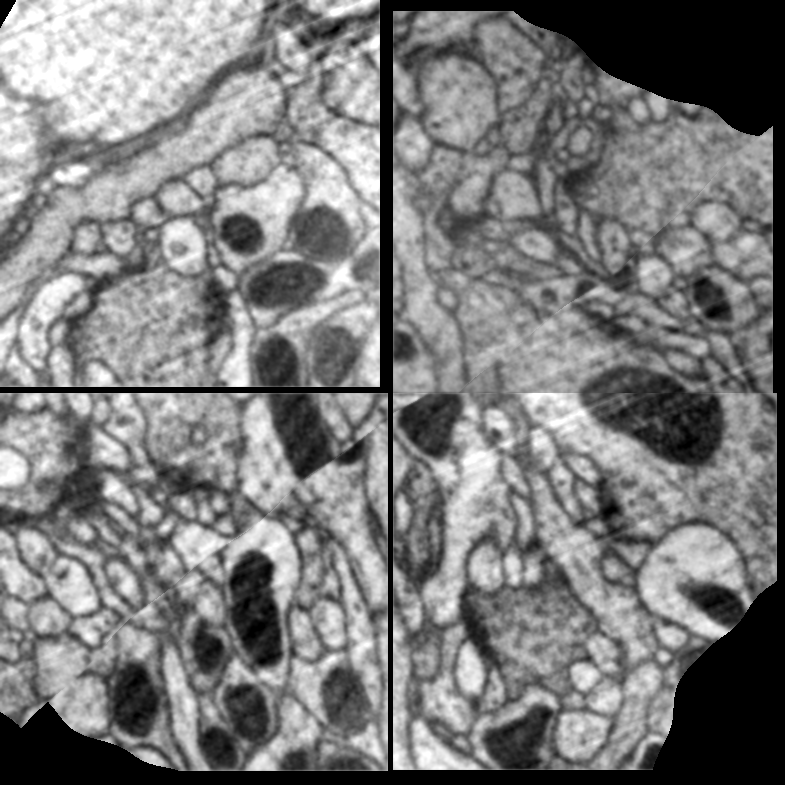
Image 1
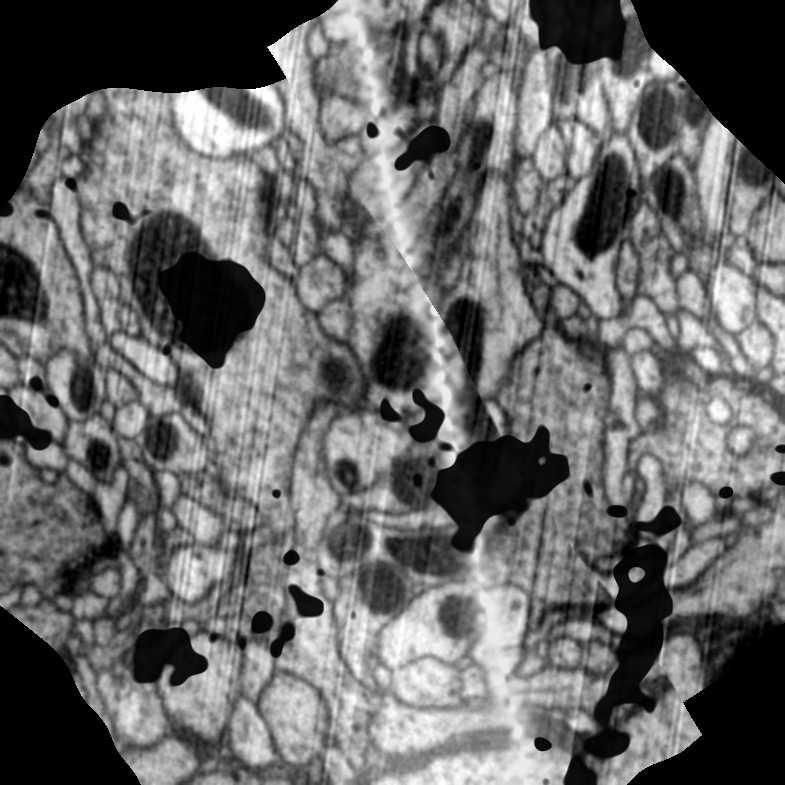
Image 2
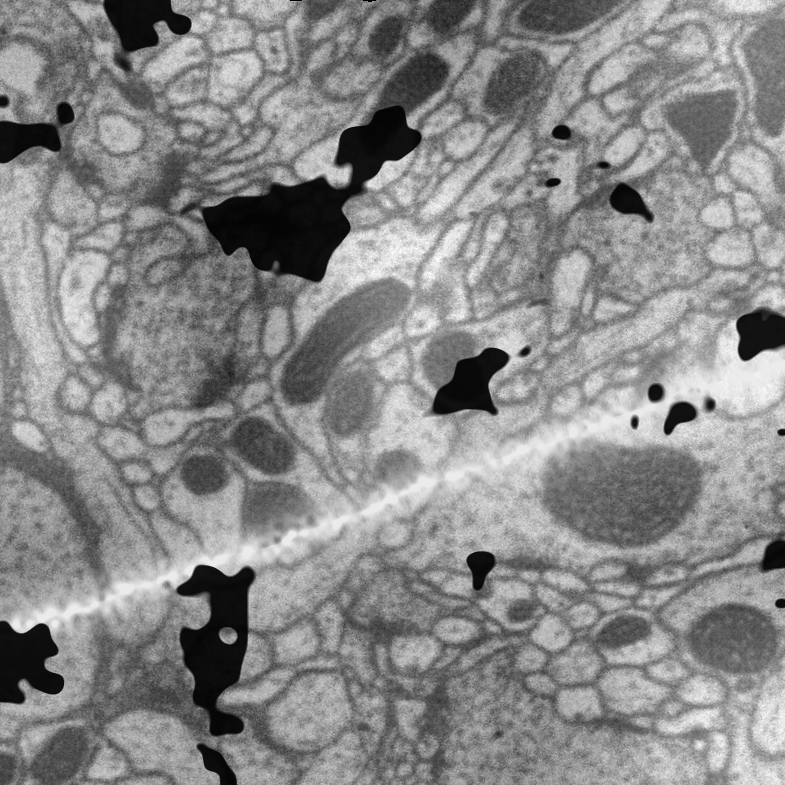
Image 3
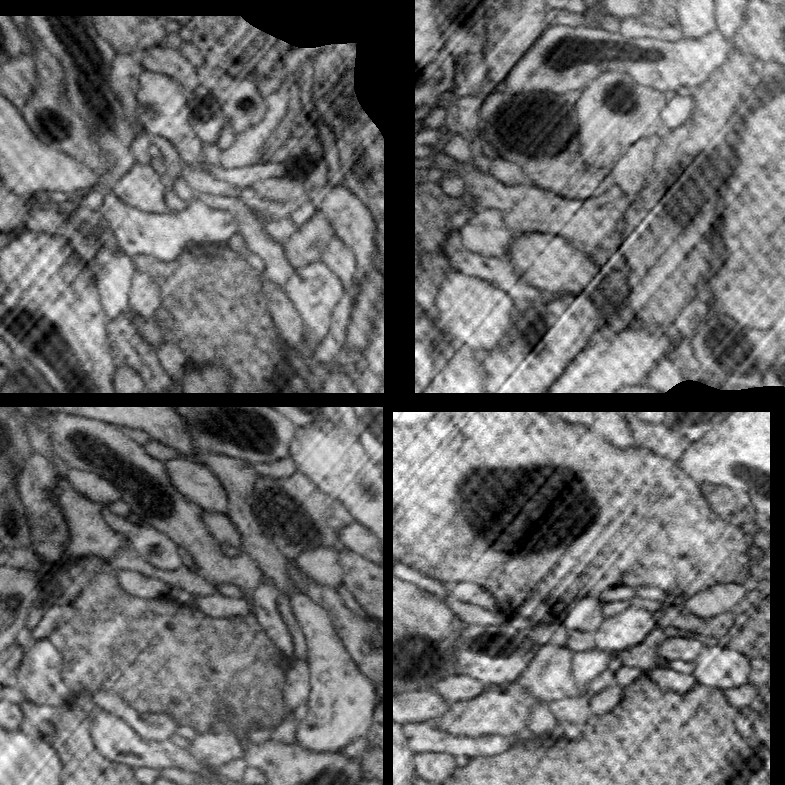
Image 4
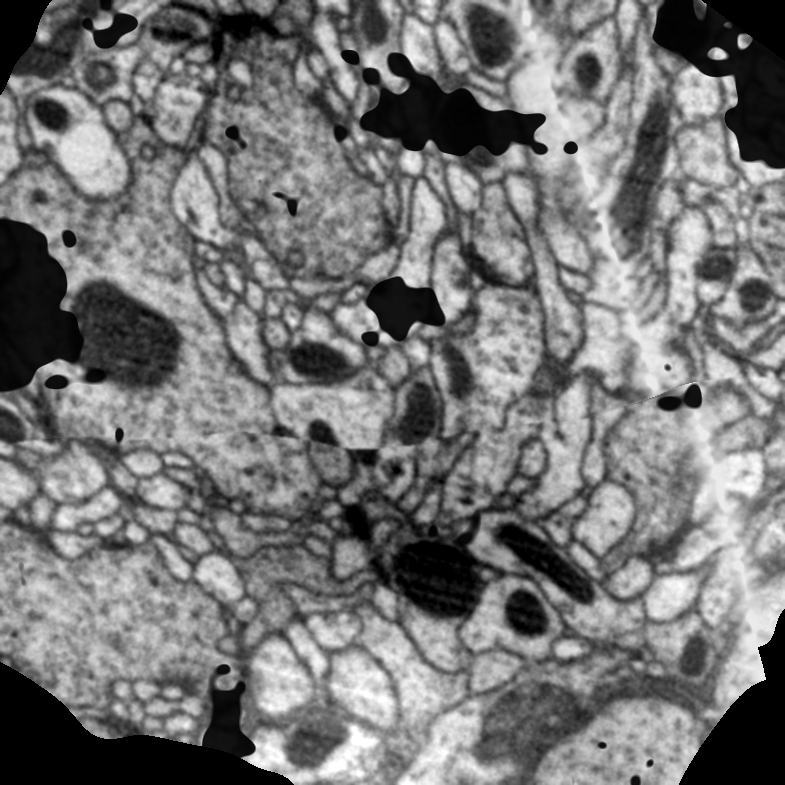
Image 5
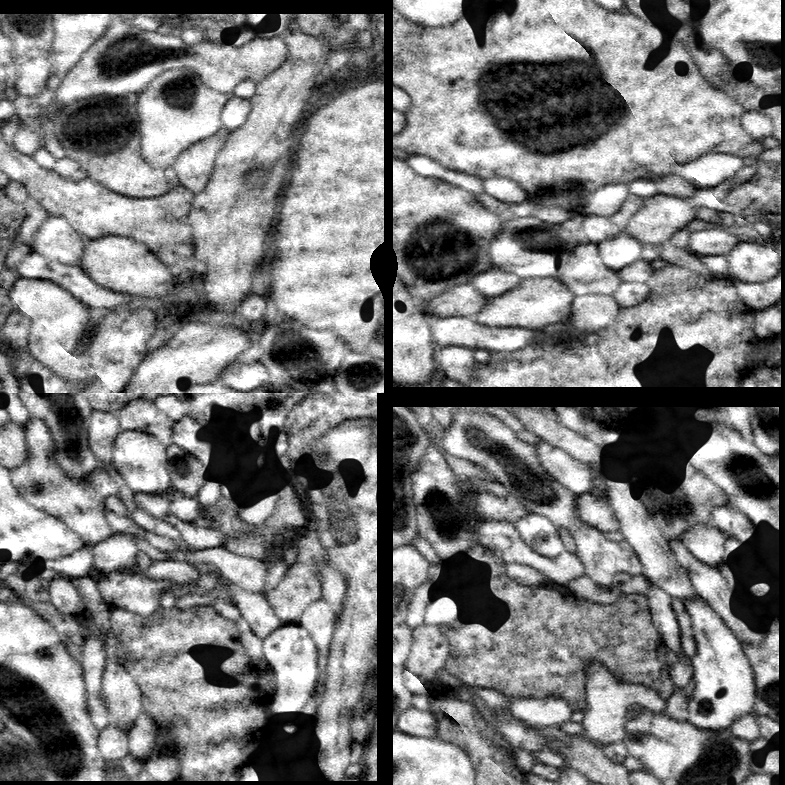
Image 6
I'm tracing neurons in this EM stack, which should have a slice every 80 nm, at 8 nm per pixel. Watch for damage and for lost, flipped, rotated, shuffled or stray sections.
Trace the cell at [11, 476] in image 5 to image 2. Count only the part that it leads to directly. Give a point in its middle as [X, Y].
[34, 412]

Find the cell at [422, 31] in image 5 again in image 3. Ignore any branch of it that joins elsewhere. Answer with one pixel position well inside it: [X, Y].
[620, 68]

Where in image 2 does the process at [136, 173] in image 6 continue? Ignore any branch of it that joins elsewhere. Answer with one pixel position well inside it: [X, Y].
[376, 594]

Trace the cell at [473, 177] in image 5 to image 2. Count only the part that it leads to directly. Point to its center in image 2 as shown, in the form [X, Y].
[548, 160]

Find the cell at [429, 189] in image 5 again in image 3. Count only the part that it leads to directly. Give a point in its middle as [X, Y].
[438, 274]

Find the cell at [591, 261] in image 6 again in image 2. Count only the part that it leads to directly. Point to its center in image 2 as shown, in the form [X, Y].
[92, 443]

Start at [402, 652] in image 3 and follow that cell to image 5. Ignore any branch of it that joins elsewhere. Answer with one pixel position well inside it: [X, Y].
[215, 574]

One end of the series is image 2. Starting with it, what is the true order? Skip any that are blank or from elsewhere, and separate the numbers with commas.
2, 1, 3, 6, 4, 5

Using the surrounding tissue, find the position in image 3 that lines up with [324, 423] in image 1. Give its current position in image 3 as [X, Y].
[373, 336]

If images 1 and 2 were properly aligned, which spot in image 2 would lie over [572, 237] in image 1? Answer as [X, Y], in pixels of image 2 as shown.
[147, 502]

